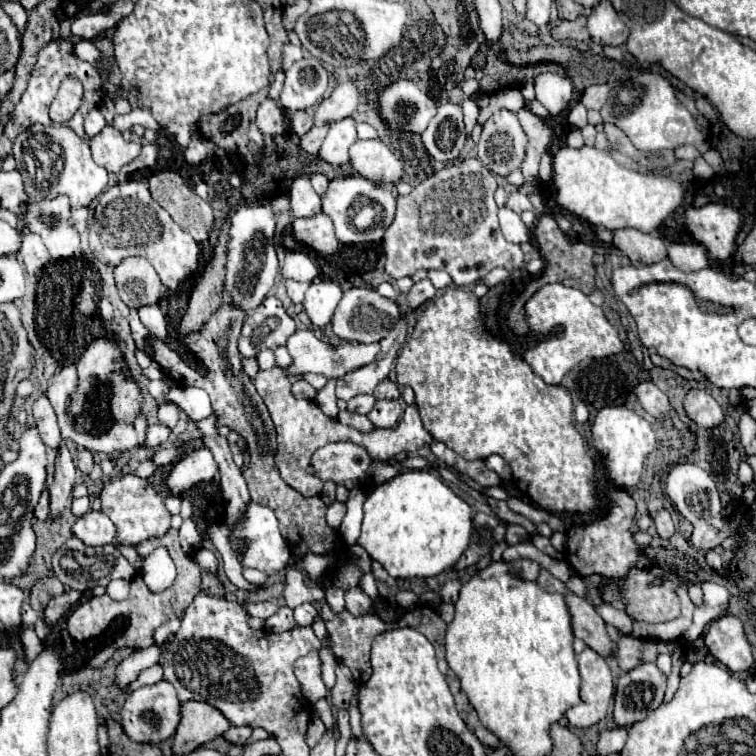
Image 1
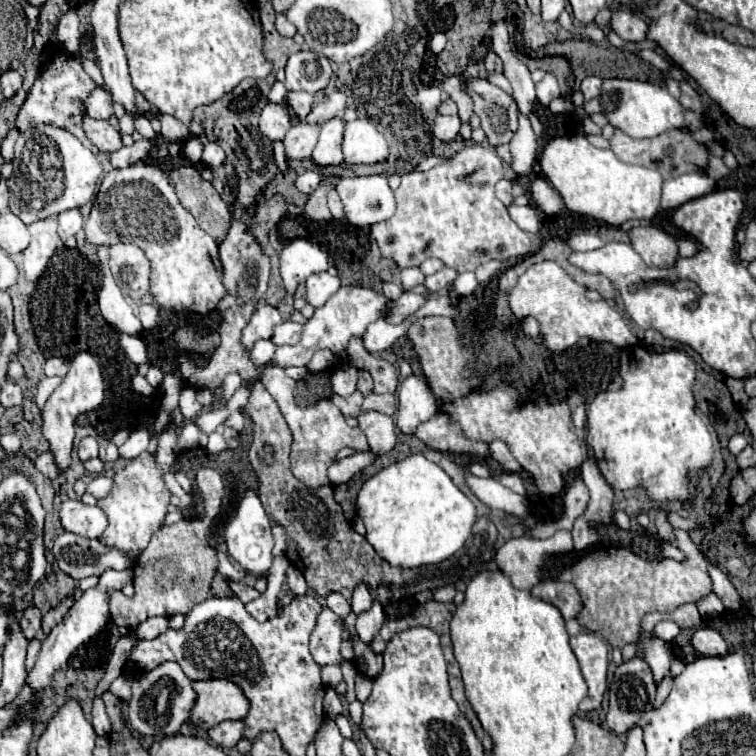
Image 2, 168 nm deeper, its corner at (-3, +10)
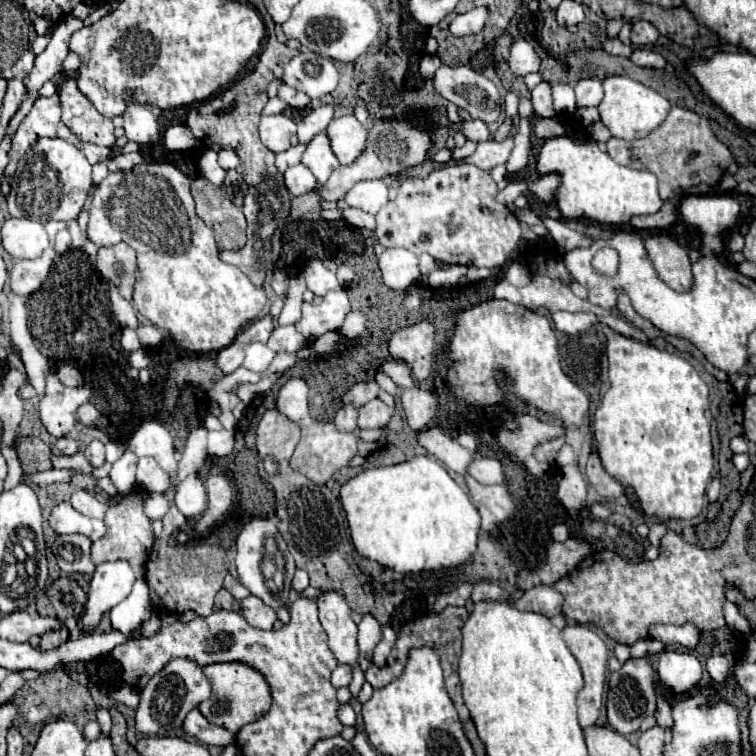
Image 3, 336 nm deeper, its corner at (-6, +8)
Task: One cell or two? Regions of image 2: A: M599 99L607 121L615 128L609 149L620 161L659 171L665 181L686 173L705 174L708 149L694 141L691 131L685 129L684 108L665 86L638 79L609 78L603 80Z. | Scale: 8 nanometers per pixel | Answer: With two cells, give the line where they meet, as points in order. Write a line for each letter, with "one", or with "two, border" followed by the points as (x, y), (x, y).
A: two, border (615, 128), (620, 128), (633, 137), (652, 137), (671, 128), (684, 128)

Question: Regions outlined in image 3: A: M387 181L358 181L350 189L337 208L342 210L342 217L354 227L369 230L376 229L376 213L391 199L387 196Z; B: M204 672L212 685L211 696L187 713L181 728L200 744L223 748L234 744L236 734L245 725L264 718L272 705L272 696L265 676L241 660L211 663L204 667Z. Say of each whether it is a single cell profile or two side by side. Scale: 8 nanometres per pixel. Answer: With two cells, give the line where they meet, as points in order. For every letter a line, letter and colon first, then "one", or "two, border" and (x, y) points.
A: two, border (344, 200), (349, 206), (361, 208), (375, 216)
B: two, border (198, 707), (198, 710), (210, 722), (226, 728), (235, 735)

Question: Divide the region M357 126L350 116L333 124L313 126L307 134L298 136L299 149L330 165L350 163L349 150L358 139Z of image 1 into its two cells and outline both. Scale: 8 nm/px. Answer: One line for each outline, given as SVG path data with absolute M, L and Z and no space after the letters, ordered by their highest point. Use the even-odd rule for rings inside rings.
M350 116L330 124L316 157L335 166L350 163L349 150L358 139L357 126L358 123Z
M330 124L313 126L307 131L307 134L298 136L298 146L300 151L304 151L304 153L309 156L316 156L325 140L327 132L329 132L329 127Z

